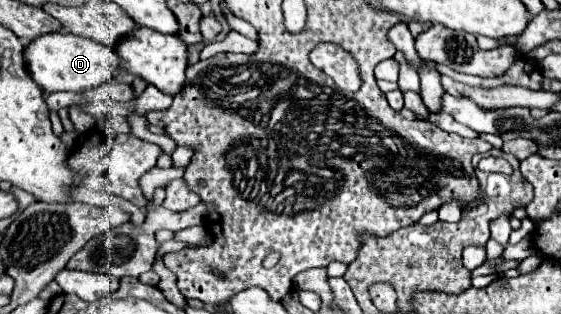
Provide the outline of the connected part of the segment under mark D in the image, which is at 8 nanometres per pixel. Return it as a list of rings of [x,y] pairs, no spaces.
[[[67,32],[39,36],[33,44],[25,48],[23,58],[31,78],[45,92],[85,92],[105,84],[121,72],[115,50],[89,38],[79,38]]]

